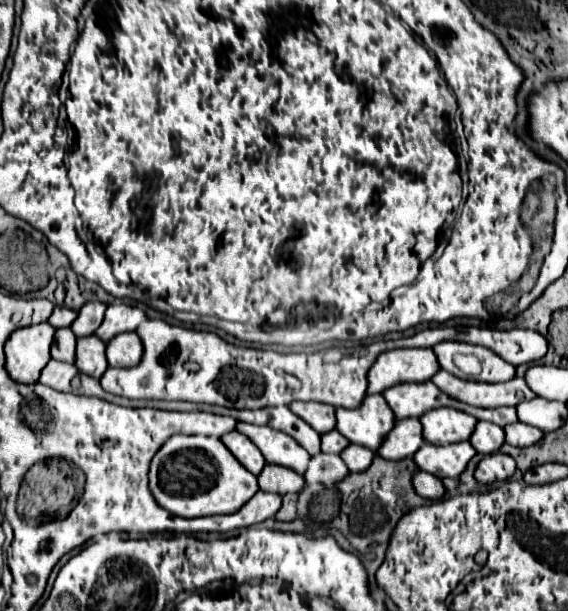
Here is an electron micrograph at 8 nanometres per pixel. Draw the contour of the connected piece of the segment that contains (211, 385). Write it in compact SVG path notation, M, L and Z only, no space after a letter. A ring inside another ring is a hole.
M163 318L145 320L137 328L137 334L143 342L141 362L135 368L107 368L101 378L101 386L107 392L125 398L187 400L249 410L281 406L293 400L313 400L335 408L355 408L367 394L367 370L381 352L393 348L433 348L443 340L457 340L455 328L429 328L409 338L345 348L341 360L325 362L325 350L311 354L279 354L273 350L239 348L221 340L213 332L171 326ZM287 374L301 380L299 390L291 390L287 386Z

